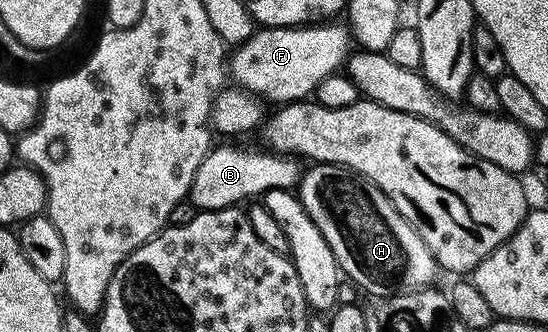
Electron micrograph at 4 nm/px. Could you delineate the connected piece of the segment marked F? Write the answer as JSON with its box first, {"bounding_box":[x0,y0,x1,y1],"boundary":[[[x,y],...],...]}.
{"bounding_box":[231,26,351,105],"boundary":[[[344,26],[261,27],[231,55],[231,79],[273,105],[305,101],[316,92],[323,77],[334,74],[351,51],[351,36]]]}

